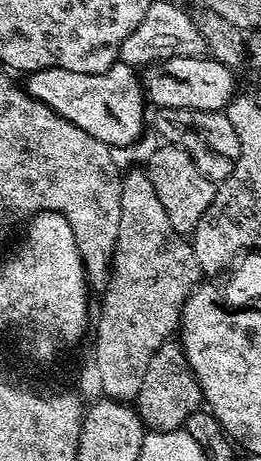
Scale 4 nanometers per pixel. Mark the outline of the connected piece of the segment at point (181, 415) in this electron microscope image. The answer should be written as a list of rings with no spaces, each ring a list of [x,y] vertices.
[[[177,339],[166,341],[148,362],[148,374],[144,374],[144,386],[136,401],[136,411],[143,425],[152,432],[176,432],[185,425],[186,419],[203,407],[202,391],[198,379],[190,370],[188,357]]]

